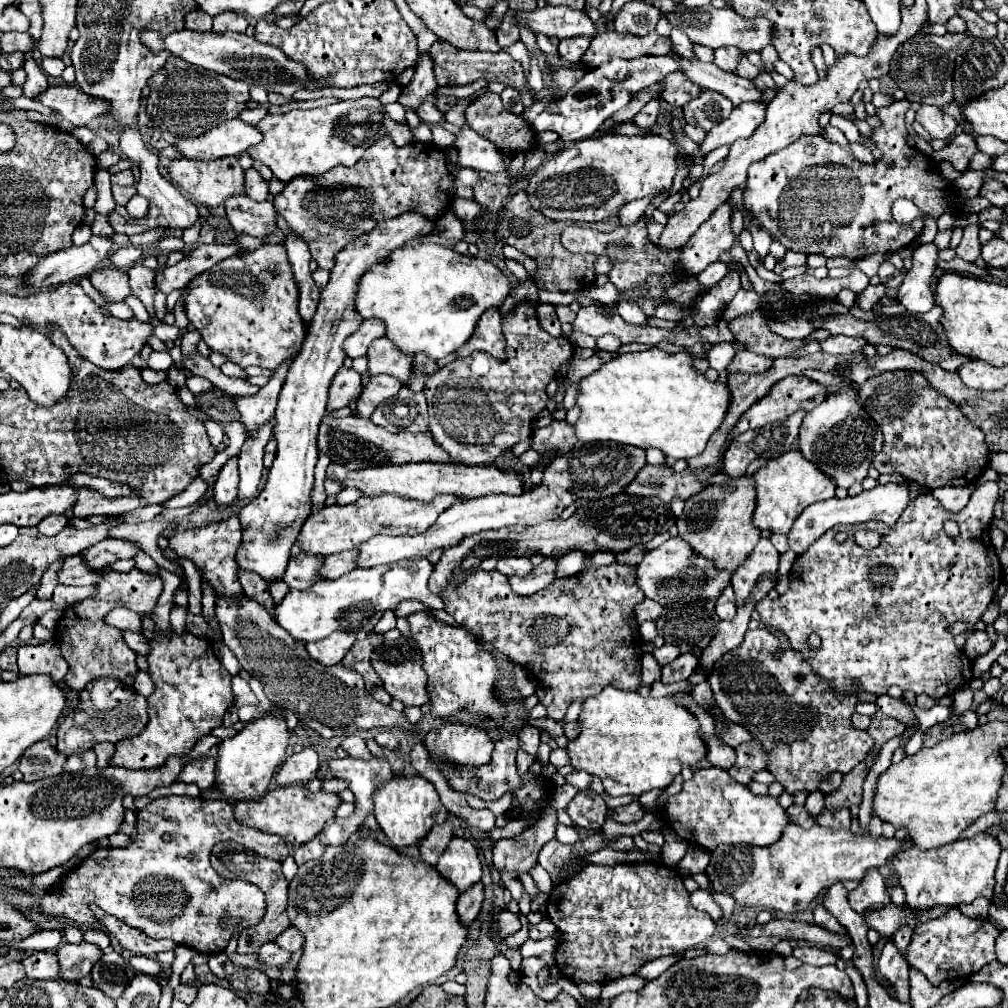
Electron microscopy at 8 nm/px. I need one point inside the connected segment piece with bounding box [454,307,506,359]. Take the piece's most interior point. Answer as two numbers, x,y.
487,337

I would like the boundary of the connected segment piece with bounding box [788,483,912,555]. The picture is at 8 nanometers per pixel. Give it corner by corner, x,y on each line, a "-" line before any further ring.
888,483
888,485
876,485
870,491
862,491
856,497
846,497
846,499
828,499
828,501
820,501
820,503
812,503
808,505
808,509
804,509
804,513
800,513
800,517
796,517
792,529
788,531
788,543
790,549
798,555
804,553
818,537
824,535
824,529
832,529
838,523
848,523
848,525
858,525
858,523
866,523
866,521
882,521
886,525
894,525
898,521
898,517
902,515
902,511
910,505
910,495
908,495
908,485
896,485
896,483

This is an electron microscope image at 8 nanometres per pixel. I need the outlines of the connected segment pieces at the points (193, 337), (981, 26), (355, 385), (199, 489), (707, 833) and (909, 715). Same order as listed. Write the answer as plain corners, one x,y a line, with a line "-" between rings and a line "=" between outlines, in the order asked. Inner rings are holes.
196,329
184,333
184,337
182,337
182,355
184,355
184,357
192,355
192,353
196,351
196,343
198,343
198,341
200,341
200,333
198,333
=
958,7
956,13
958,13
958,17
962,17
966,21
966,27
972,35
976,35
976,37
994,37
996,35
994,33
997,29
996,25
986,23
976,11
972,11
968,7
=
342,367
330,385
330,397
328,397
328,411
346,407
354,397
360,395
360,373
354,369
=
196,477
180,495
176,495
176,497
172,497
172,499
168,499
166,503
164,503
164,507
168,507
168,509
178,509
178,507
188,507
188,505
192,505
194,501
198,501
204,493
206,493
206,489
208,489
208,485
206,485
206,481
202,479
202,477
=
716,767
698,769
690,781
684,781
682,791
666,801
660,817
664,827
672,829
678,837
708,851
722,843
768,847
780,839
782,829
788,825
788,815
778,805
776,797
754,795
748,787
736,783
724,769
=
878,695
876,705
878,705
878,709
880,709
882,713
898,719
898,721
906,727
904,737
902,737
902,743
900,743
900,747
894,751
894,757
892,757
892,763
898,763
898,761
904,757
904,747
906,747
906,743
908,743
910,737
920,729
918,717
914,715
910,703
902,701
902,699
892,699
890,695

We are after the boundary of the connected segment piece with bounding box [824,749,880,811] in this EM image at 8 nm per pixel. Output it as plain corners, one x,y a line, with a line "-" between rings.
872,749
868,753
868,757
856,765
856,769
852,769
850,773
844,775
842,785
834,791
826,795
826,803
824,809
832,811
832,809
850,809
852,805
860,805
862,801
862,785
864,785
864,777
866,777
866,767
876,761
880,749

